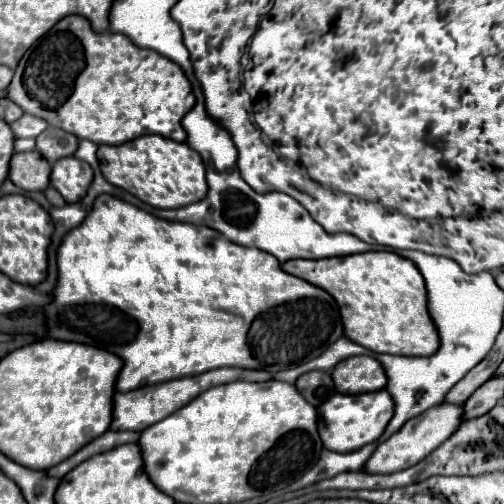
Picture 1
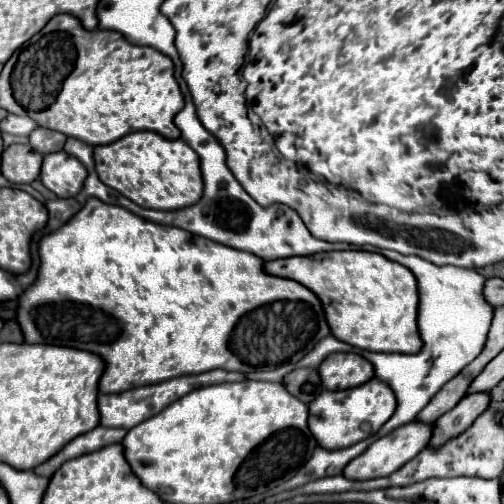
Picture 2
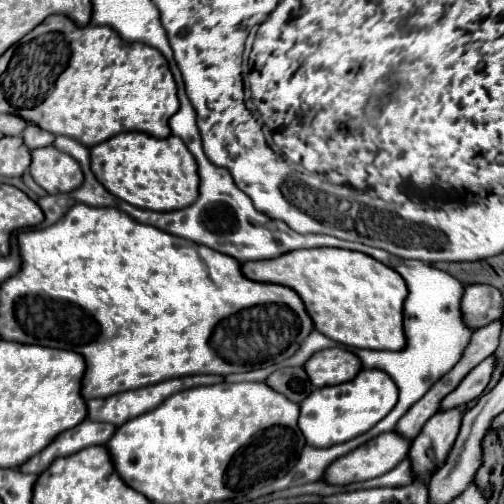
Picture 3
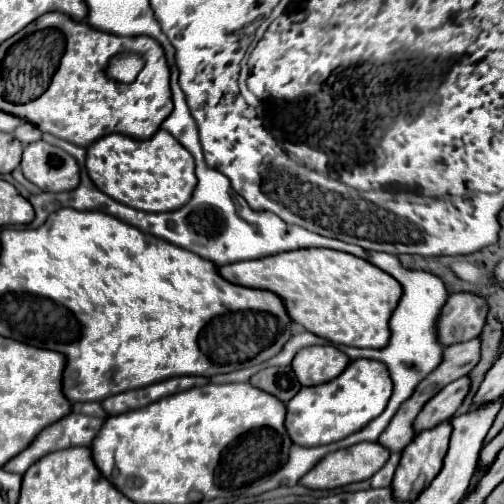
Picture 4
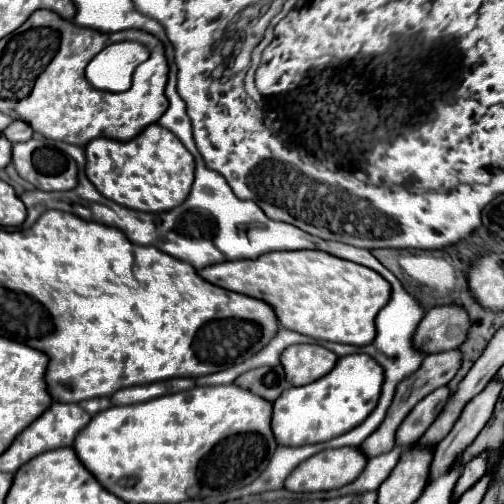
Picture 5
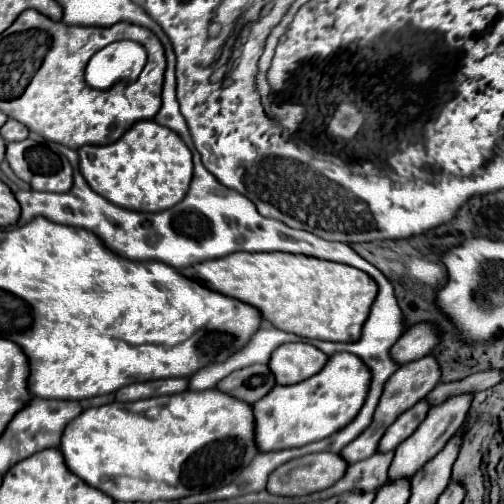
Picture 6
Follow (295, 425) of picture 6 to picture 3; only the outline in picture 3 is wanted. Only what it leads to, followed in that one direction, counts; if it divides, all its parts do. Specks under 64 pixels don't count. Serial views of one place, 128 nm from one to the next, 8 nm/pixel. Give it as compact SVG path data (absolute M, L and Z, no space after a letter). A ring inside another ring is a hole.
M362 368L350 382L314 388L312 396L308 396L304 404L300 404L298 428L306 438L306 444L316 448L328 448L332 444L348 442L368 432L372 424L378 424L382 416L386 416L392 410L396 400L398 400L396 384L384 370Z

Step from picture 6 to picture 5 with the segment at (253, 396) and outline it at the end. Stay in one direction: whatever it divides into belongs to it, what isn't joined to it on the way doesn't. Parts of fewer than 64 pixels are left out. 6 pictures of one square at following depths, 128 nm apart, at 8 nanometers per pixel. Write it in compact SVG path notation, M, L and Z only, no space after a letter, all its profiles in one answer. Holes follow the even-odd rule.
M262 366L262 368L254 368L254 370L248 370L244 374L240 374L236 380L234 380L236 386L268 400L268 402L274 402L282 390L290 388L290 384L286 382L284 378L284 370L282 366Z

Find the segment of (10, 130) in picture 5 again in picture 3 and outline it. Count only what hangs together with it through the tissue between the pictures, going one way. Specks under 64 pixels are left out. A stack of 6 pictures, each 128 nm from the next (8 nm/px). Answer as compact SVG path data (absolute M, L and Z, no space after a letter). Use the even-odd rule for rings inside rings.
M28 124L22 132L22 138L24 138L24 144L34 150L34 148L42 148L42 146L50 146L54 142L54 134L42 130L40 126L36 124Z

